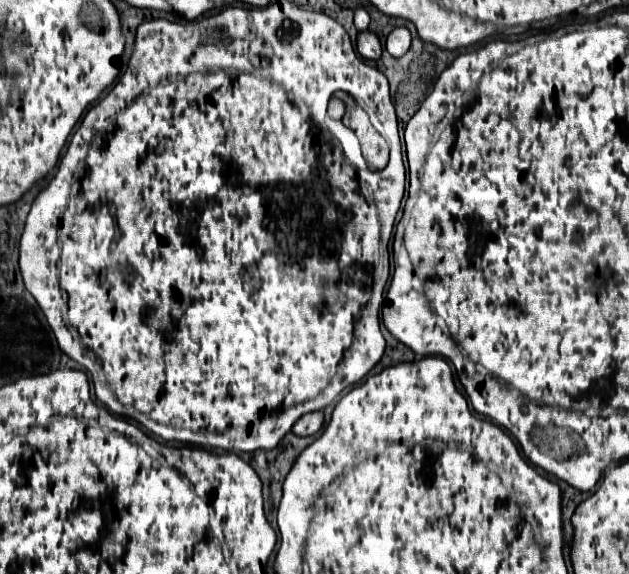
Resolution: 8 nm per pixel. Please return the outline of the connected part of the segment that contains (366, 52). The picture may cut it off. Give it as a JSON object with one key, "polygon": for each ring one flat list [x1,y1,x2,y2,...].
{"polygon":[[359,31,357,35,357,51,365,59,379,59,381,57,381,43,379,37,371,31]]}

